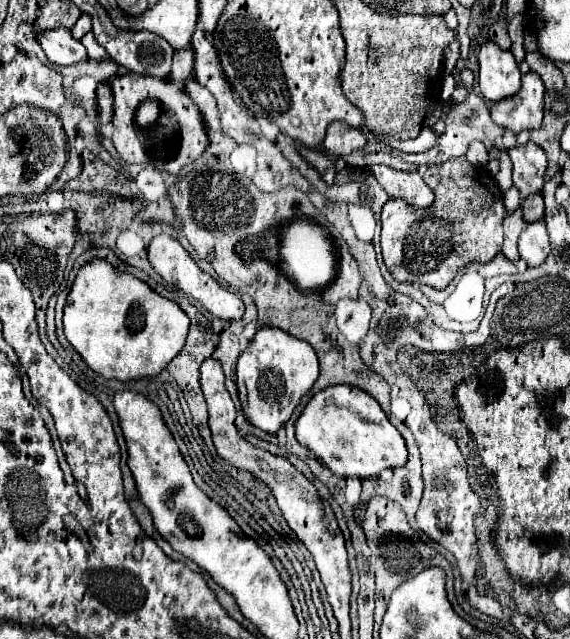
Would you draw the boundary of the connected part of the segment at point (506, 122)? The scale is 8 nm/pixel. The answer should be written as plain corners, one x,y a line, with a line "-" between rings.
532,71
522,75
520,95
494,103
492,121
502,129
514,131
514,135
524,129
538,129
544,117
544,93
546,87
538,75
534,75

